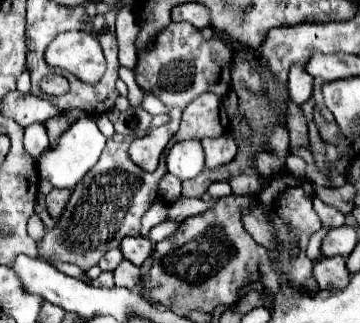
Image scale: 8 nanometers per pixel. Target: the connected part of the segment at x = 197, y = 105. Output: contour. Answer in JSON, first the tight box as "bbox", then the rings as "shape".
{"bbox":[174,92,222,141],"shape":[[[206,92],[206,94],[202,94],[202,96],[198,96],[198,98],[196,98],[194,102],[190,102],[190,104],[186,106],[186,110],[182,112],[180,130],[178,130],[178,134],[174,134],[174,141],[216,138],[216,118],[218,118],[218,124],[222,126],[222,122],[220,122],[220,112],[222,112],[222,102],[218,100],[216,94]]]}

